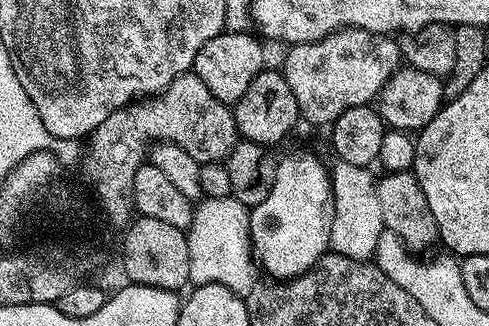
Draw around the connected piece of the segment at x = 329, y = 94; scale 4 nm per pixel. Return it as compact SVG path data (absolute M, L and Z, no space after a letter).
M340 28L317 42L290 45L286 52L281 71L297 98L300 117L324 126L353 106L370 105L401 64L398 43L390 35L360 28Z

